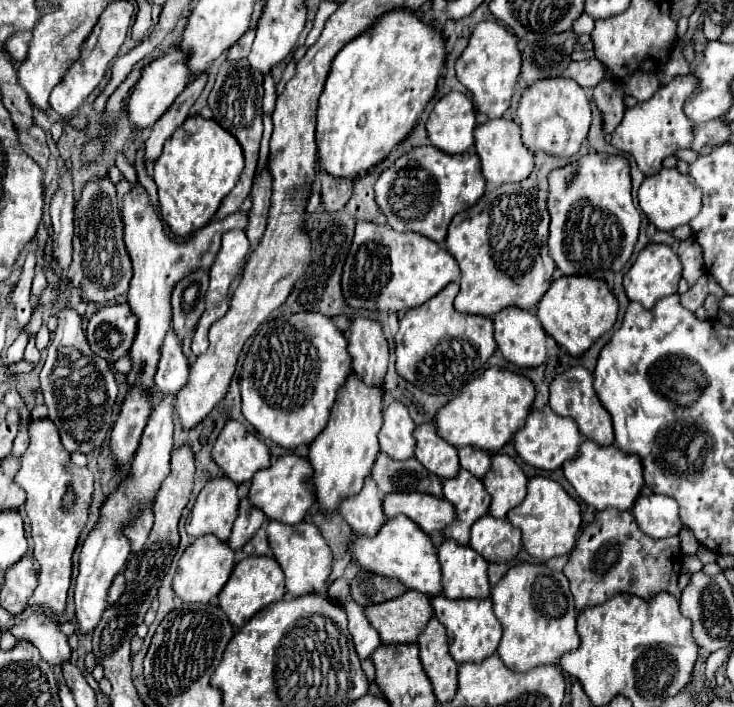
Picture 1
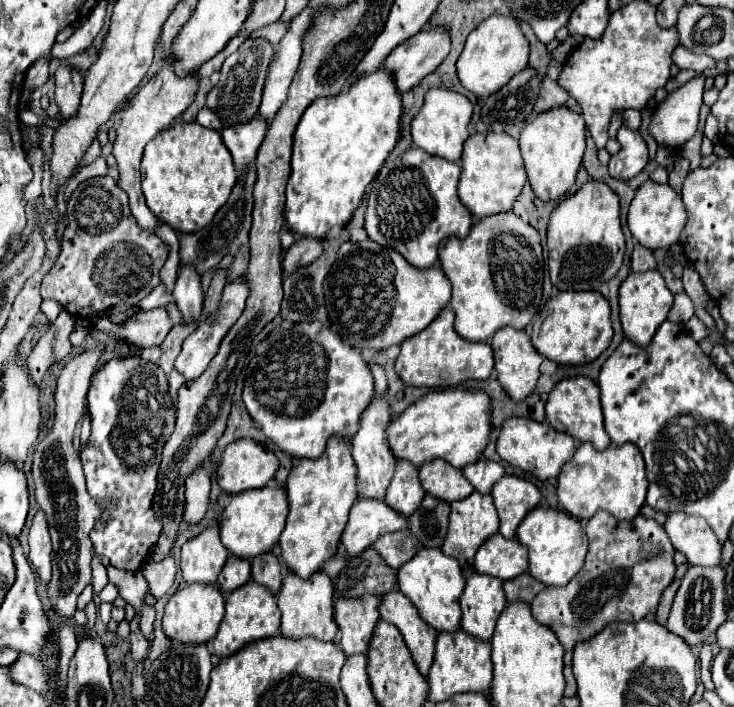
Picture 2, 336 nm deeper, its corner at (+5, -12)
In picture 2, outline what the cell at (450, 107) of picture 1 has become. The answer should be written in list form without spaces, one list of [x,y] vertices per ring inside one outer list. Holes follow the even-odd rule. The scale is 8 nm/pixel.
[[[430,90],[422,110],[412,120],[412,140],[418,148],[432,156],[440,156],[450,162],[460,162],[462,144],[468,138],[468,124],[472,120],[472,104],[466,96],[450,90]]]

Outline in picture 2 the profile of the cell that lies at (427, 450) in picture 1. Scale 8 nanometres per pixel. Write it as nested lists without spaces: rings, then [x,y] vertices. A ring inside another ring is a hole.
[[[430,460],[420,466],[422,488],[446,502],[456,502],[474,492],[474,486],[466,480],[462,470],[444,460]]]

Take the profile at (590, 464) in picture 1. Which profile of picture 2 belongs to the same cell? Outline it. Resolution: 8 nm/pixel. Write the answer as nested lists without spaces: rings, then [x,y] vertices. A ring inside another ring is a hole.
[[[584,442],[574,452],[574,458],[564,464],[558,476],[558,500],[564,510],[578,520],[588,520],[600,510],[616,516],[618,520],[632,520],[646,500],[646,490],[648,480],[644,460],[634,444],[610,446],[604,452],[596,452],[592,444]]]

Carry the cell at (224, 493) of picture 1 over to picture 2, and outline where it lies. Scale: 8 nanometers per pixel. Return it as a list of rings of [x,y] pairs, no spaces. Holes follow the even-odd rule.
[[[208,526],[204,532],[190,538],[182,546],[182,556],[180,556],[182,576],[188,584],[192,582],[214,584],[226,558],[228,552],[220,542],[220,528]]]

